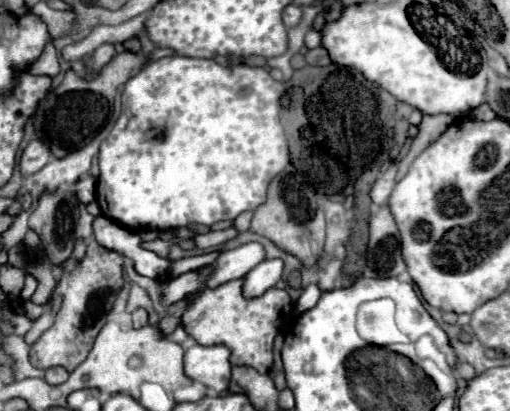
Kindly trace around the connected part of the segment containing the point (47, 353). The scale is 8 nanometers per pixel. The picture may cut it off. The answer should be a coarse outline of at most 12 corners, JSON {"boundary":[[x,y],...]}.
{"boundary":[[87,244],[35,368],[73,372],[123,288],[119,252]]}

